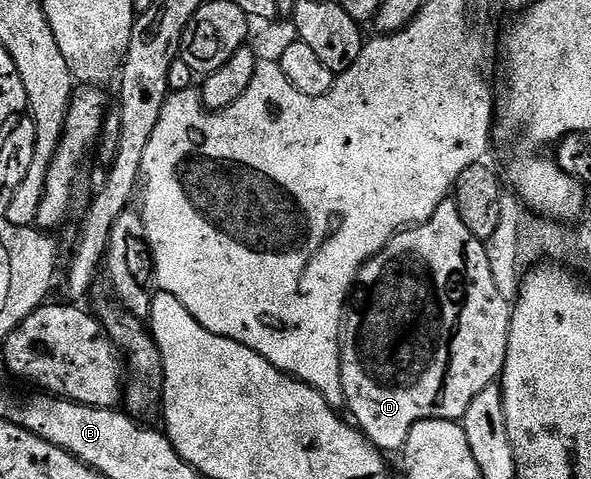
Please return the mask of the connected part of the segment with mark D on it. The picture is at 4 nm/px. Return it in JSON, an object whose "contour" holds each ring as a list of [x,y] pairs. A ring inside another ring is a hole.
{"contour":[[[448,198],[424,224],[414,228],[404,228],[387,245],[384,246],[369,262],[365,262],[359,271],[357,287],[349,300],[345,312],[343,334],[339,349],[341,350],[341,386],[347,399],[346,411],[355,415],[354,423],[360,432],[384,453],[398,453],[403,447],[405,438],[409,438],[409,430],[422,420],[454,420],[462,421],[465,410],[469,410],[469,402],[481,394],[490,384],[496,383],[503,375],[507,343],[509,342],[509,326],[511,325],[512,305],[497,290],[497,282],[493,282],[493,270],[489,270],[489,254],[484,241],[469,234],[465,222],[461,222],[461,214],[457,210],[454,199]]]}

